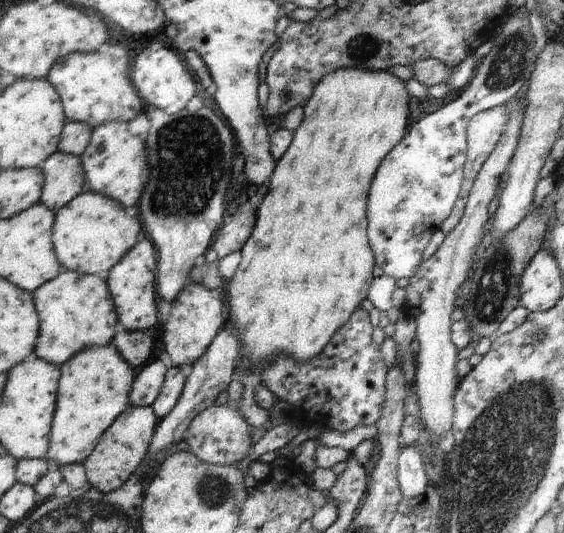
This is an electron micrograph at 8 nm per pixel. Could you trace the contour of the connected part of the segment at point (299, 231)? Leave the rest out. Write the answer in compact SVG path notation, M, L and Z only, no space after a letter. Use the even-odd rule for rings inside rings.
M363 65L337 69L333 73L325 75L316 85L312 94L312 99L304 106L305 119L301 123L301 127L294 132L292 147L277 162L277 169L270 180L268 192L257 209L256 228L241 251L242 260L225 287L229 311L233 313L237 325L239 325L237 329L241 331L241 343L243 343L243 348L247 349L247 359L251 361L251 369L265 371L266 366L275 357L283 355L291 357L295 361L301 361L301 363L311 361L324 351L332 337L349 321L356 309L360 307L361 301L368 298L374 280L373 267L376 264L376 254L373 253L368 236L369 185L385 157L408 135L407 117L409 117L409 98L411 96L407 93L403 80L391 74L388 69L377 70L375 67L365 69Z

